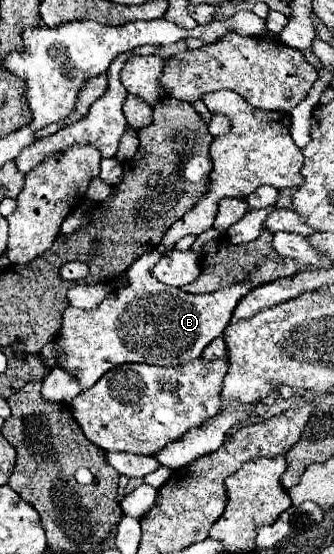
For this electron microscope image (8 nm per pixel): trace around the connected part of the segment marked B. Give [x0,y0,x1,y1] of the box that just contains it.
[56,250,302,392]

